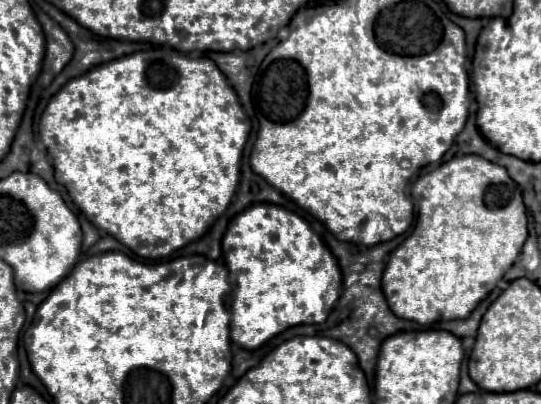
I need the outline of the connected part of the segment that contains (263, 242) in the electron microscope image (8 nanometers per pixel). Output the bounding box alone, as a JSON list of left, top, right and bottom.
[222,203,342,349]

